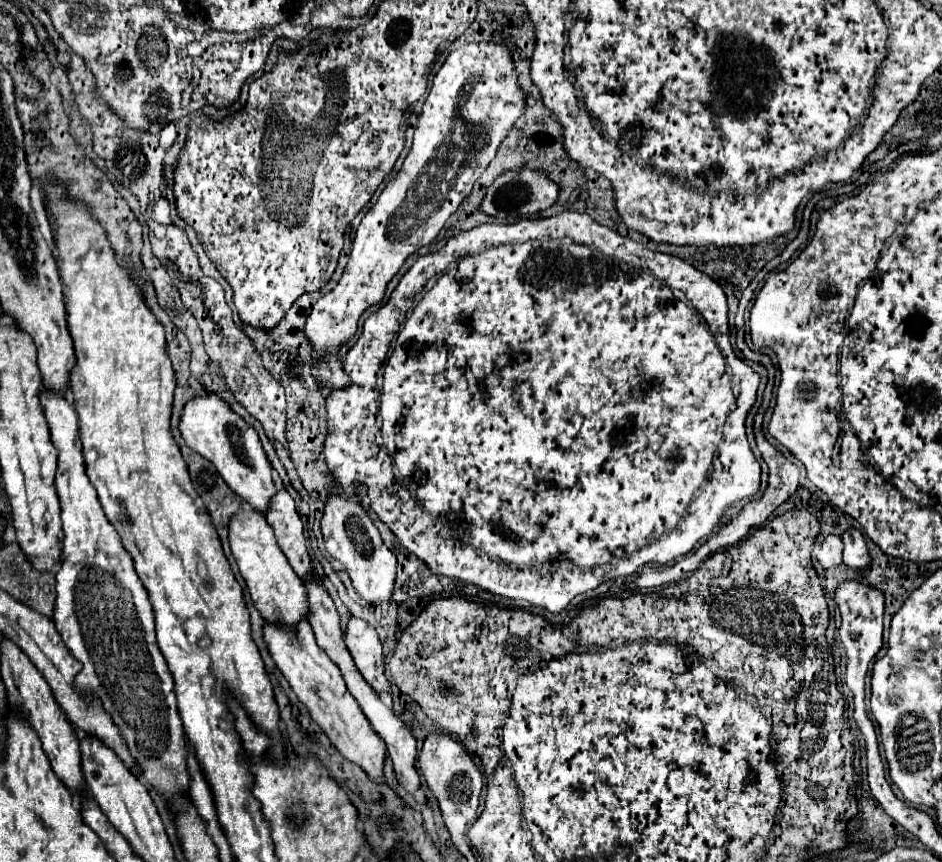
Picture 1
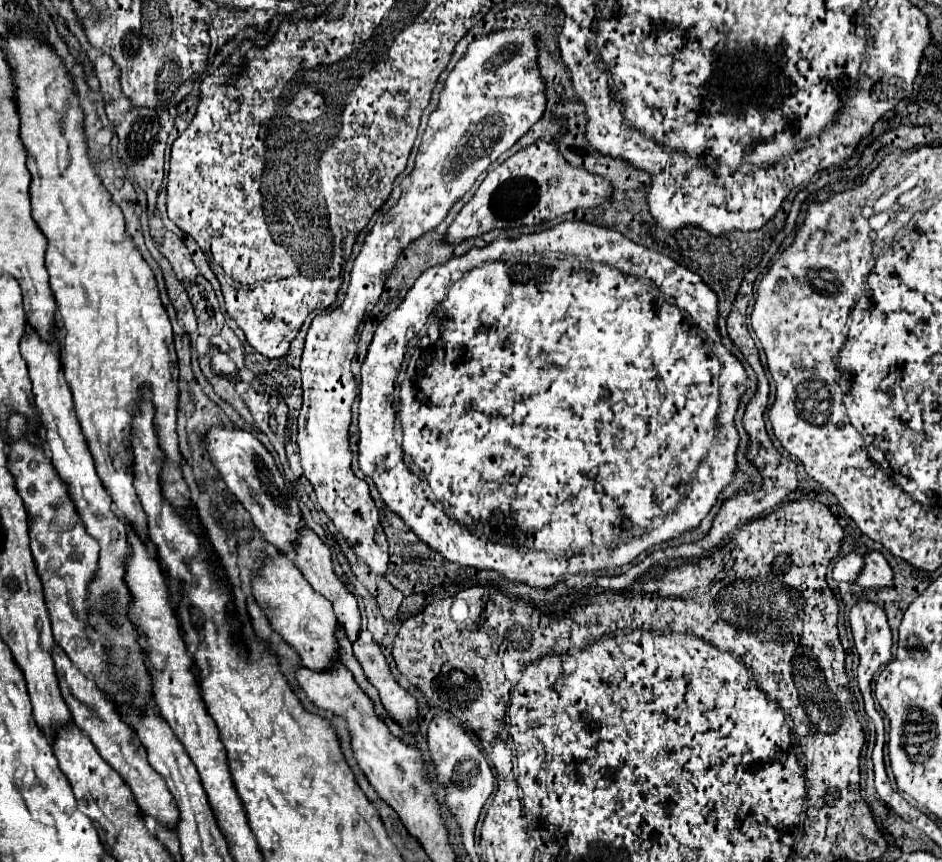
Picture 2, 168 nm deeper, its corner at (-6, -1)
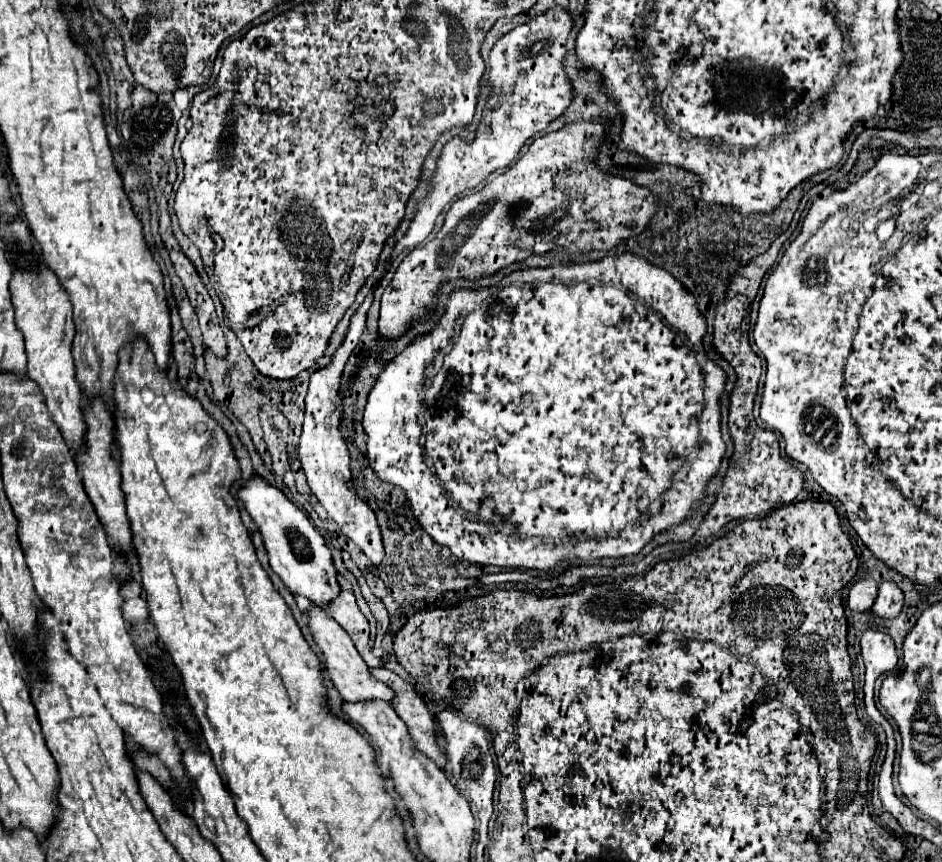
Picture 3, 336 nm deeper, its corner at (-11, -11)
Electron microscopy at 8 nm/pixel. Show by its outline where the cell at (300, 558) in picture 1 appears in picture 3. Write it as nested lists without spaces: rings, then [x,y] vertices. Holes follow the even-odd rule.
[[[345,588],[339,590],[337,598],[333,598],[327,604],[327,614],[331,618],[335,618],[343,626],[343,630],[351,636],[351,640],[355,642],[357,652],[367,662],[367,666],[371,666],[371,668],[381,666],[379,658],[373,656],[371,646],[369,646],[369,622],[363,616],[363,612],[359,610],[355,594],[353,594],[351,588],[349,590],[345,590]]]

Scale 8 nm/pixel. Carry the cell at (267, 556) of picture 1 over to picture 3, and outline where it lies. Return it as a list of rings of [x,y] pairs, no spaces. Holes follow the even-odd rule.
[[[311,604],[309,610],[307,610],[307,620],[309,620],[313,640],[325,656],[325,672],[327,672],[329,680],[333,682],[333,686],[339,690],[343,700],[347,700],[347,702],[359,702],[359,700],[371,700],[371,698],[379,698],[379,700],[385,700],[385,702],[391,700],[393,692],[383,682],[375,680],[369,674],[369,666],[359,656],[349,634],[333,618],[329,618],[329,614],[323,608]]]

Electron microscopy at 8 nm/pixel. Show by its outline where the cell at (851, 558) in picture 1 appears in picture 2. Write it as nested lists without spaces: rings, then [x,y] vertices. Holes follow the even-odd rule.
[[[866,552],[864,562],[866,566],[856,580],[858,586],[868,590],[880,590],[880,588],[890,588],[894,584],[892,568],[880,552]]]

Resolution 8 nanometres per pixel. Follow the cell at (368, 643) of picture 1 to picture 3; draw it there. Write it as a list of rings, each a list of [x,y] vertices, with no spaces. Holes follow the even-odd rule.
[[[383,666],[381,668],[371,668],[371,676],[381,680],[383,684],[387,684],[393,690],[393,698],[391,698],[393,710],[407,724],[409,736],[415,742],[415,746],[419,748],[419,752],[423,752],[439,768],[443,768],[447,758],[435,742],[437,736],[435,736],[435,726],[433,726],[431,714],[429,714],[425,702],[413,690],[413,686],[407,684],[405,680],[401,680],[395,672],[389,672]]]

